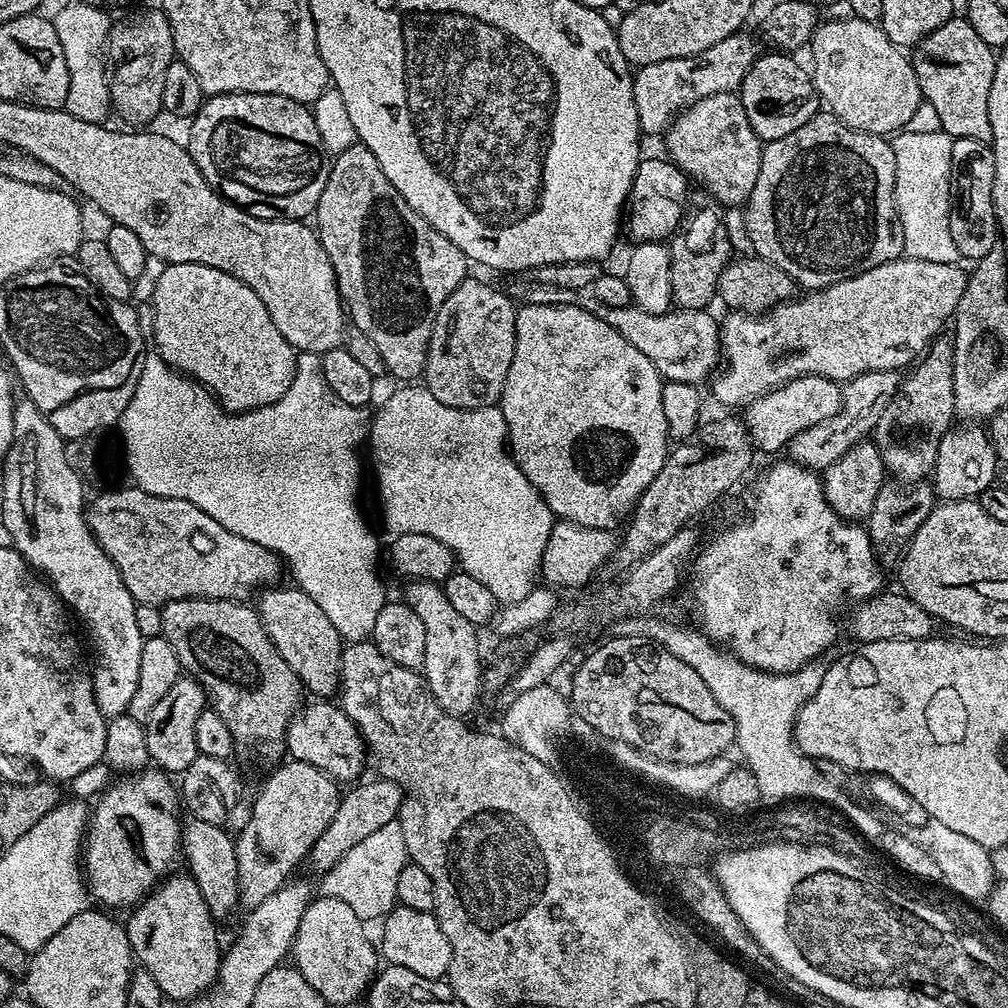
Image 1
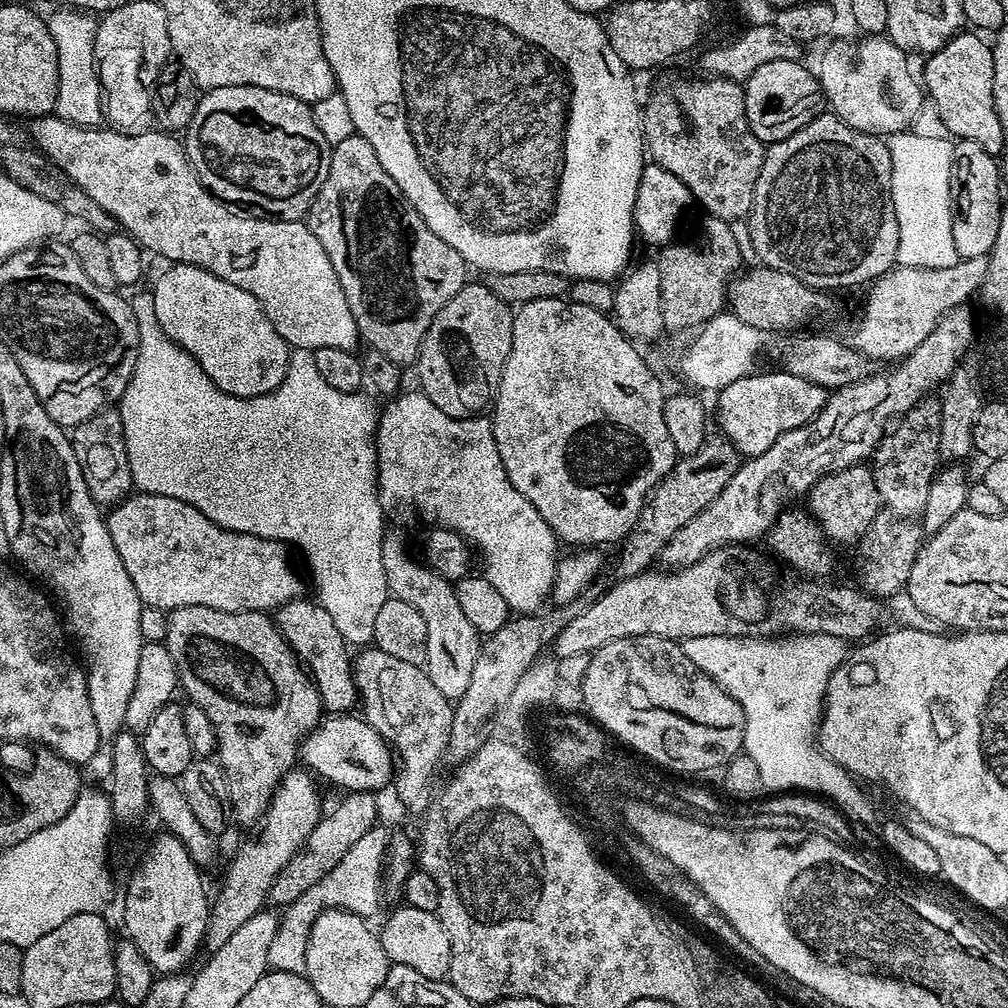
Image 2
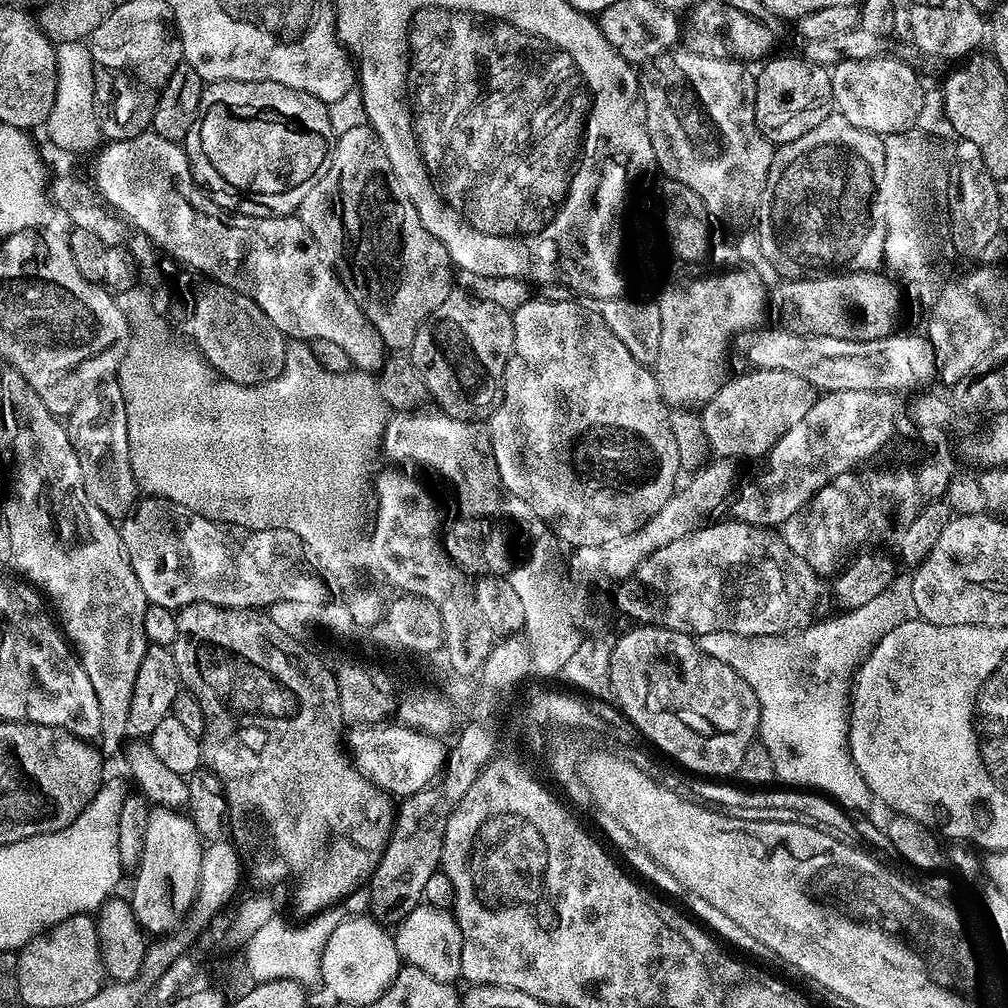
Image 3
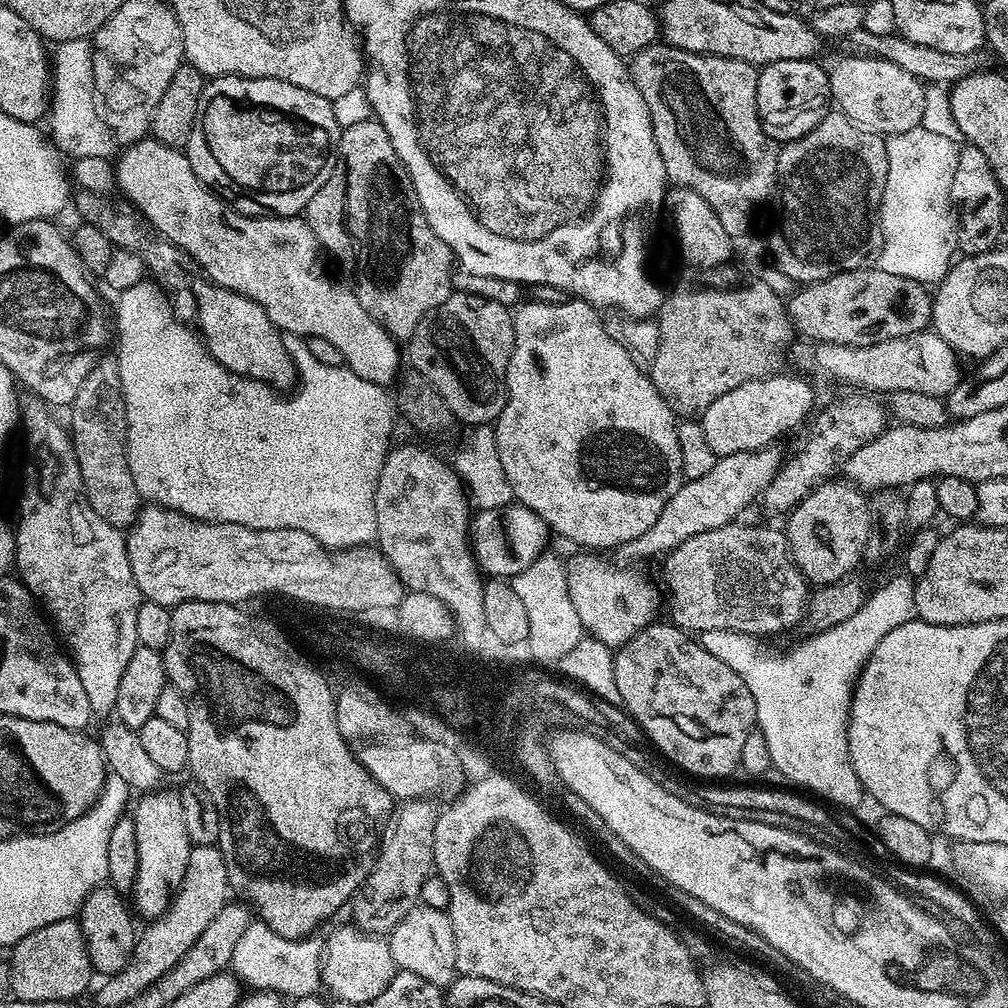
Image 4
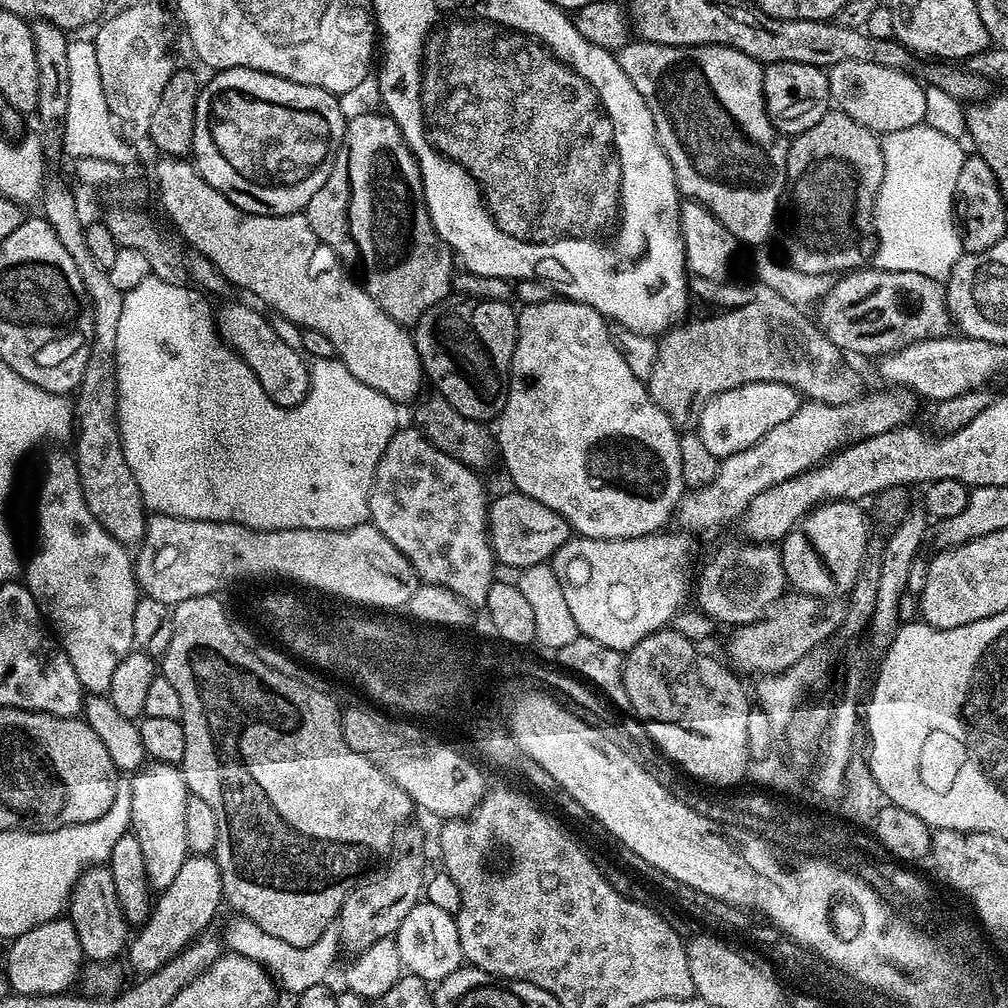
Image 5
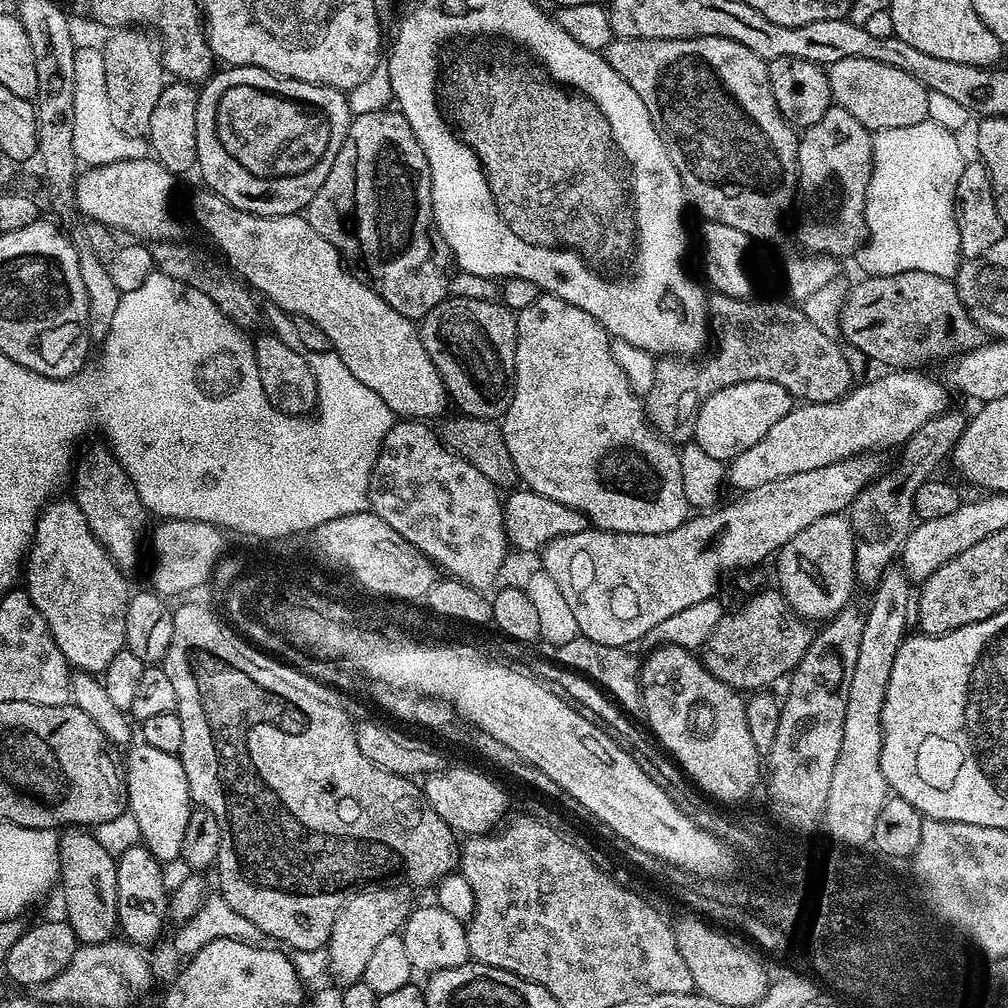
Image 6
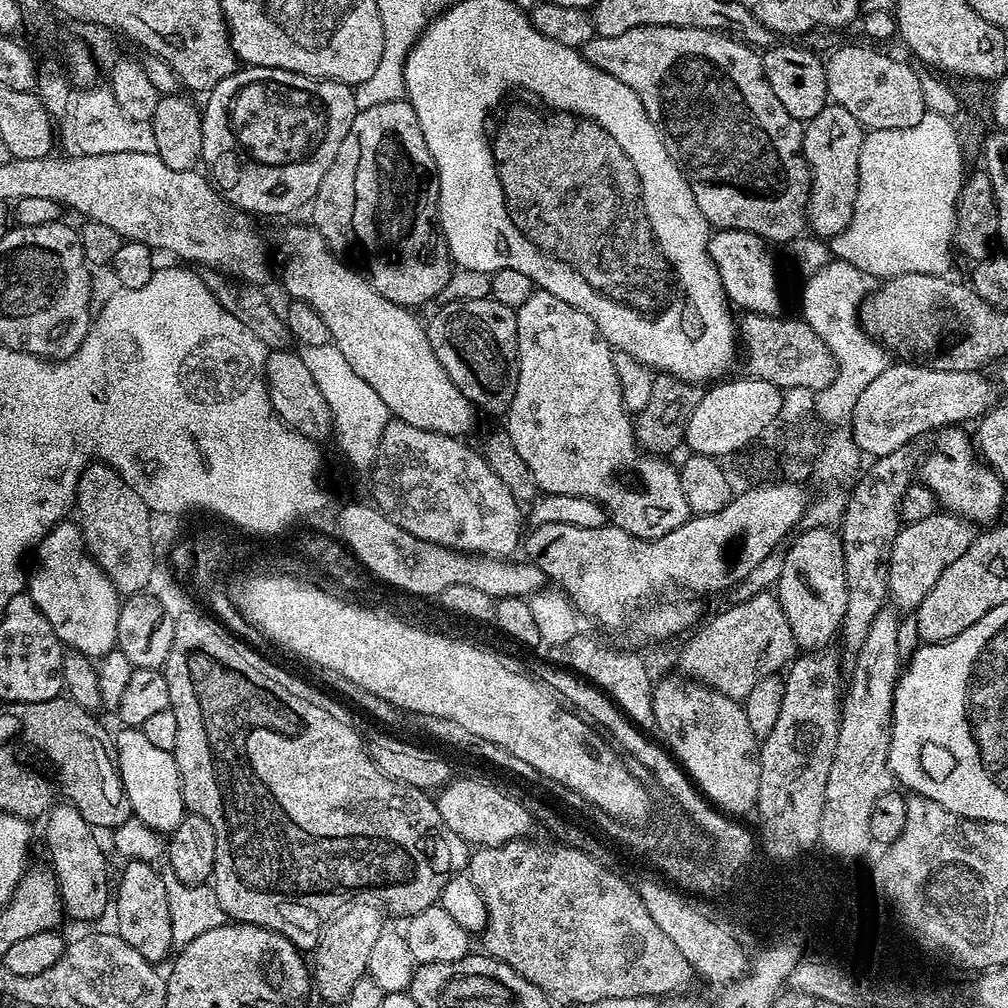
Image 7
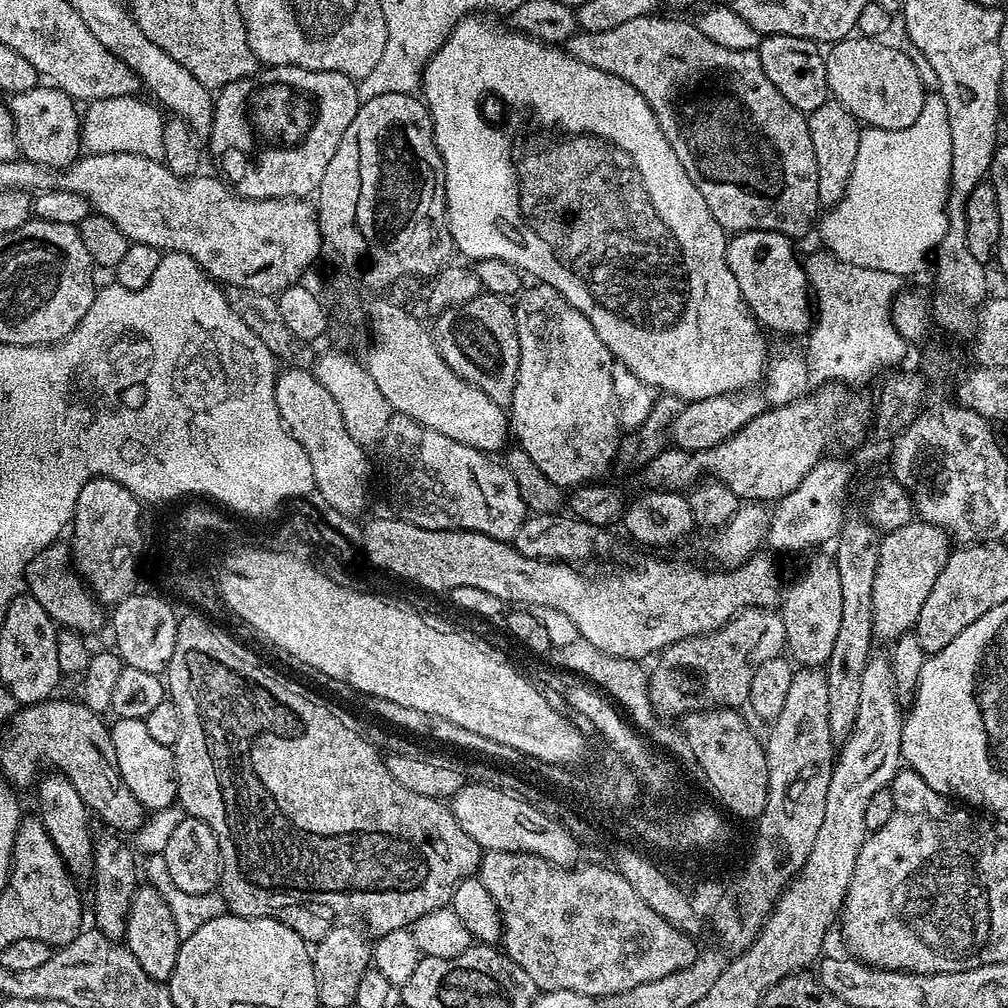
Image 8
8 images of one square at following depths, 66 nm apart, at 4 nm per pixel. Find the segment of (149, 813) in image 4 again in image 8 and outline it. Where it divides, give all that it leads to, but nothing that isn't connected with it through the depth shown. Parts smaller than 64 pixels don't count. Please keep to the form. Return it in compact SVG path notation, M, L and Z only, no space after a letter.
M138 718L113 719L110 724L112 733L112 755L116 761L116 769L120 771L122 782L138 798L145 810L163 812L177 803L176 799L176 758L172 748L162 746L149 732L146 722Z

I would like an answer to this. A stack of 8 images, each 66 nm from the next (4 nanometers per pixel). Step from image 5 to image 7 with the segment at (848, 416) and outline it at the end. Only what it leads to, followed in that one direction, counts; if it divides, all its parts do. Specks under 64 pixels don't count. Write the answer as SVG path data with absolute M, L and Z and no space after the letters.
M892 362L858 398L852 430L860 451L875 458L919 441L923 432L932 434L942 428L963 425L963 420L975 421L997 403L995 390L980 372L947 372L924 362Z

